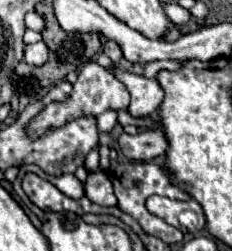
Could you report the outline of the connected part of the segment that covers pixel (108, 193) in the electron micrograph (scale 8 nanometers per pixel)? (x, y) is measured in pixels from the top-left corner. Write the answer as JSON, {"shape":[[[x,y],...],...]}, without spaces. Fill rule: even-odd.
{"shape":[[[91,172],[85,184],[85,196],[99,206],[117,206],[113,184],[105,172]]]}

